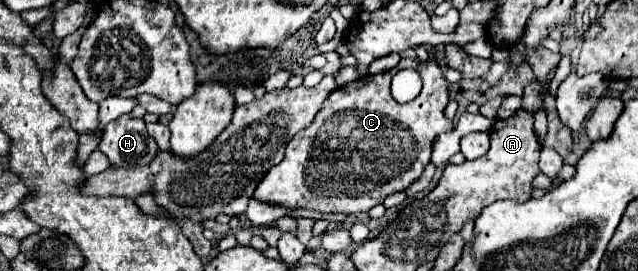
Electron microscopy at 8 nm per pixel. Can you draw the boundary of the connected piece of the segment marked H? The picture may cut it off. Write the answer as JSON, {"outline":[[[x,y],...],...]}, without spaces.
{"outline":[[[128,114],[112,120],[104,128],[104,138],[100,140],[98,150],[108,156],[112,168],[144,166],[158,154],[156,140],[148,136],[144,120]]]}

